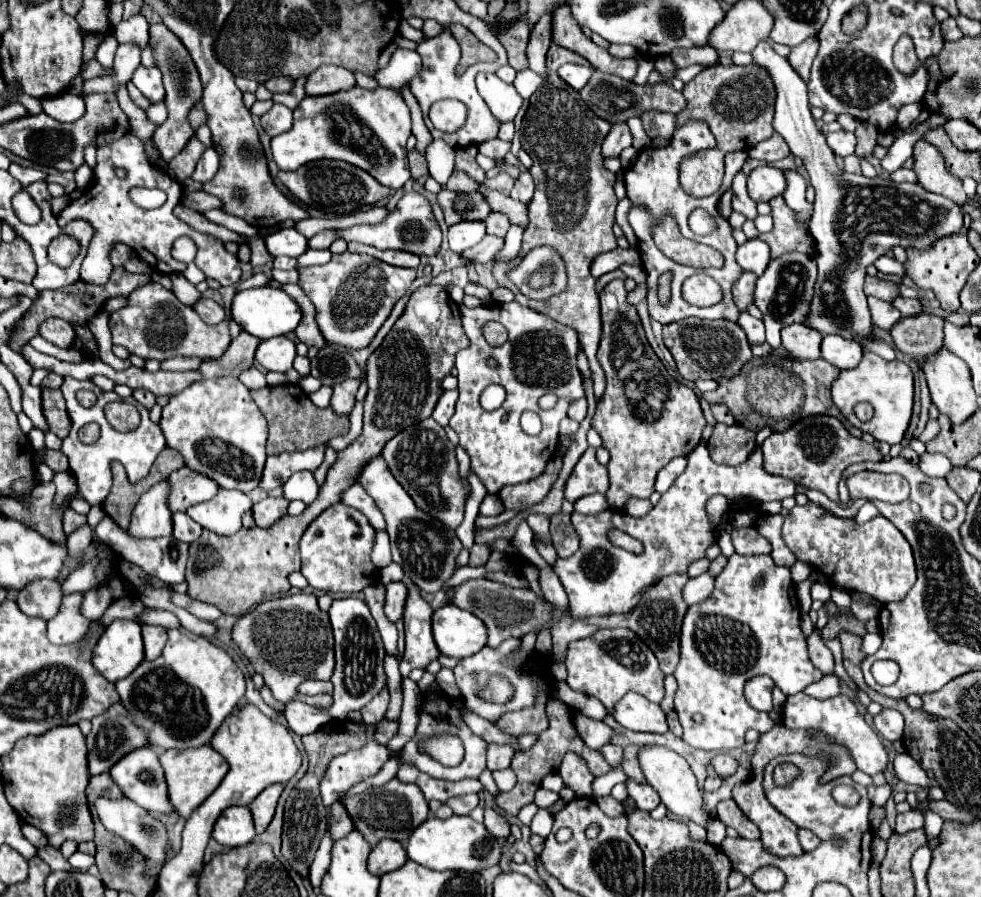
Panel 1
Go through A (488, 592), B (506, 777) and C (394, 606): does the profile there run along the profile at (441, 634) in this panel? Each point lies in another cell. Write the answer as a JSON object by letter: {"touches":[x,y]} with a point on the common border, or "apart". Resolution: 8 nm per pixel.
{"A":{"touches":[475,616]},"B":"apart","C":"apart"}

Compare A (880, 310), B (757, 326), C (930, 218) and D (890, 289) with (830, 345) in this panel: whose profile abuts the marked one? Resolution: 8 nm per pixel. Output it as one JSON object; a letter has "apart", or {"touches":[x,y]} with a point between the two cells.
{"A":"apart","B":"apart","C":{"touches":[840,336]},"D":"apart"}

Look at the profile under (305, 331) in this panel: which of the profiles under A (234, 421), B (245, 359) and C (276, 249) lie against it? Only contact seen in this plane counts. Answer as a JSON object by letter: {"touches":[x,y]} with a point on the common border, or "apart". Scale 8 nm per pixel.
{"A":"apart","B":"apart","C":"apart"}

